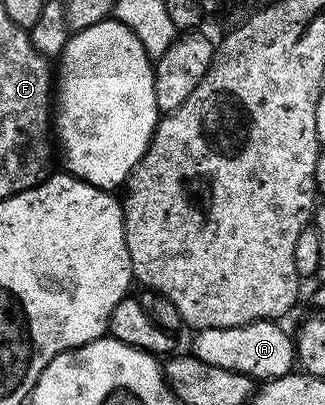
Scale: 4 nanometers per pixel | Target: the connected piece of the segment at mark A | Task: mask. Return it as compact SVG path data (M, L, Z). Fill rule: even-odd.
M257 320L244 326L231 328L203 328L195 331L192 355L208 366L220 366L224 370L239 372L258 382L275 380L292 371L296 364L296 344L281 323Z

